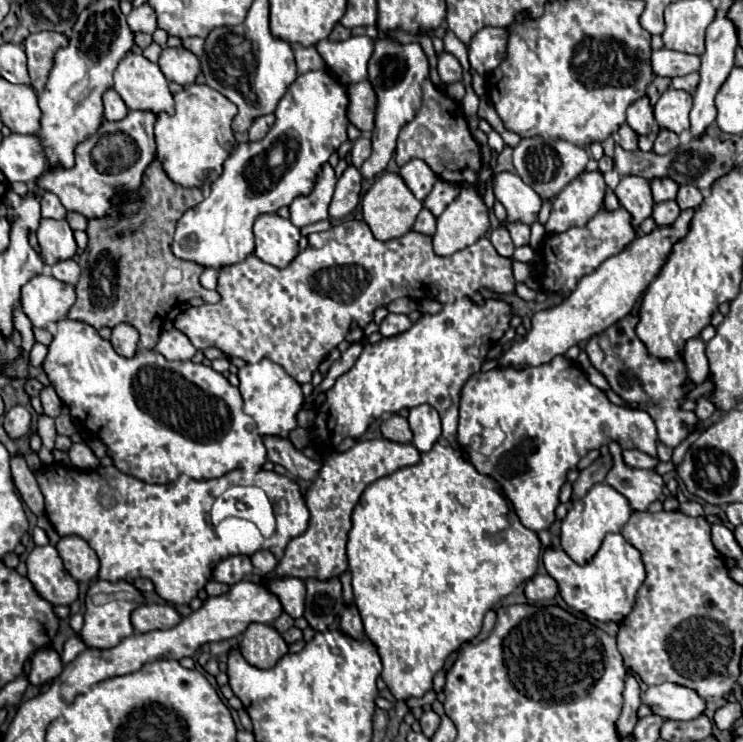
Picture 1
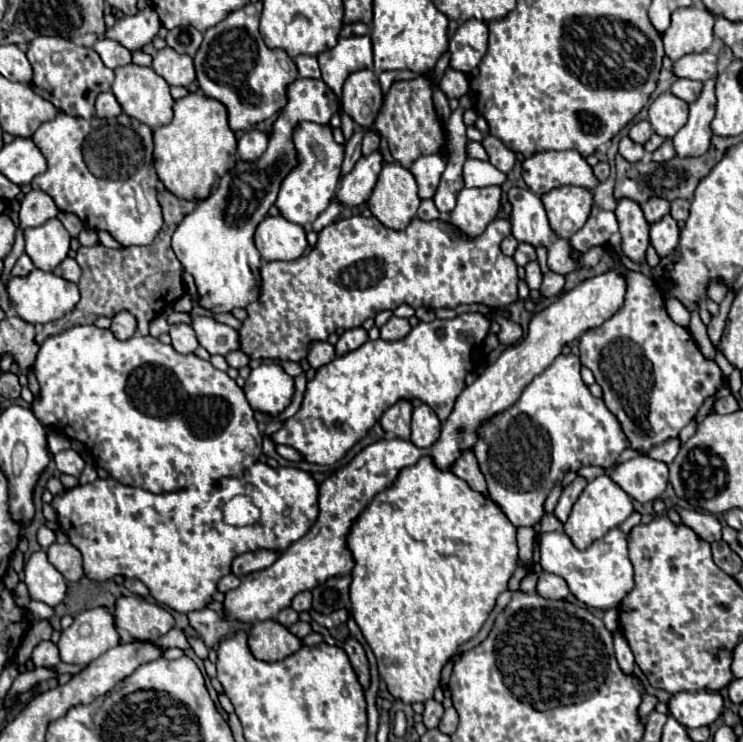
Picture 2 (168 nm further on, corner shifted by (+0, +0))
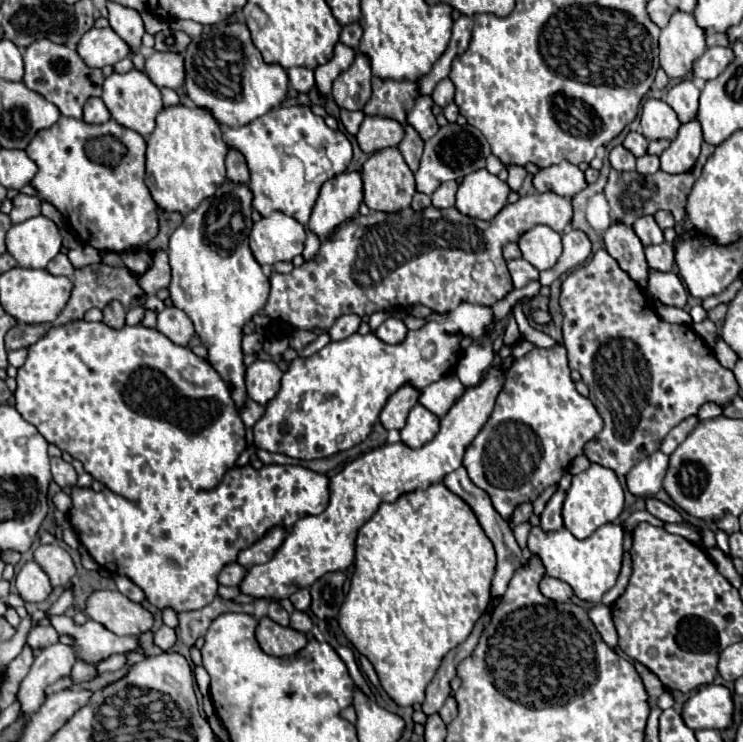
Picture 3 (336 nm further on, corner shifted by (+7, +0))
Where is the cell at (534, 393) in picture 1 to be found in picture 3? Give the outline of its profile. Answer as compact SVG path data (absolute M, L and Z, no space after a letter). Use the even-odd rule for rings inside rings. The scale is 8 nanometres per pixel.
M565 346L553 348L533 348L523 358L513 360L513 364L505 372L503 388L495 400L493 414L475 436L475 440L467 446L463 466L475 486L485 490L495 510L507 520L513 510L523 502L533 502L547 486L553 486L567 472L569 462L583 454L583 446L587 440L597 436L603 430L603 420L589 398L583 398L569 376Z

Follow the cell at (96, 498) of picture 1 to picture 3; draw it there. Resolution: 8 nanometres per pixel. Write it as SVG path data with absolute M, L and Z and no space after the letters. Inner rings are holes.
M251 466L233 468L213 490L197 492L183 504L147 510L139 502L131 502L111 490L95 492L91 488L73 488L73 508L69 520L79 536L79 542L95 558L99 566L111 574L123 574L143 588L147 600L157 608L173 608L175 612L197 610L213 602L217 594L217 576L221 568L233 560L243 548L255 544L269 528L291 528L299 518L319 514L329 504L329 478L325 474L301 468L301 466L263 466L255 470Z

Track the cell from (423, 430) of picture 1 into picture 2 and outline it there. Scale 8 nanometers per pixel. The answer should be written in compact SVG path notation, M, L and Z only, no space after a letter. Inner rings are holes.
M420 404L412 412L412 438L410 440L418 448L430 448L440 436L440 426L442 422L438 420L436 412L430 406Z

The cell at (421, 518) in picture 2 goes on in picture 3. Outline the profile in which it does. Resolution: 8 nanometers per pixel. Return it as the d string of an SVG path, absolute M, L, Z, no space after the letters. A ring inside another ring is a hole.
M433 484L427 490L403 494L393 504L381 504L359 530L355 574L337 622L347 640L369 658L389 698L399 706L413 706L425 700L425 688L443 656L469 636L475 620L485 612L493 574L495 550L473 510L443 484Z

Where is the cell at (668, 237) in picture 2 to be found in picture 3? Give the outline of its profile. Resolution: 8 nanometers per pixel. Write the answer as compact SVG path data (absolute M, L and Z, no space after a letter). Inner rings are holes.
M659 244L659 246L647 246L645 248L645 256L647 256L647 262L649 262L649 268L651 270L657 270L657 272L673 272L675 266L673 266L673 246L671 244Z

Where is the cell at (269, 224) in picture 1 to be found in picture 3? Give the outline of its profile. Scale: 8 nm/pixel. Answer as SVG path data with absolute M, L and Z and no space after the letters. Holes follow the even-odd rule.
M273 212L269 218L261 218L253 224L249 234L249 246L255 260L261 266L273 266L275 262L291 262L303 252L305 228L283 212Z

